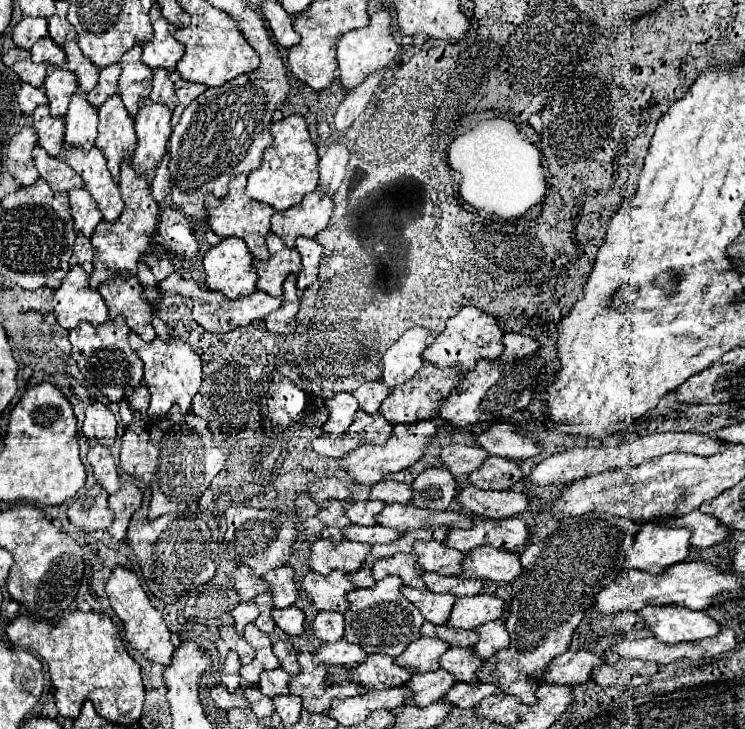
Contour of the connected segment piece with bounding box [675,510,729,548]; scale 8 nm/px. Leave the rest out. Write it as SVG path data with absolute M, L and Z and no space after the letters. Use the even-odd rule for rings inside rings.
M699 510L679 516L675 518L675 522L679 522L679 526L687 526L693 534L691 534L691 546L695 548L709 548L713 544L719 544L721 540L725 540L729 536L729 528L719 524L713 516L703 514Z

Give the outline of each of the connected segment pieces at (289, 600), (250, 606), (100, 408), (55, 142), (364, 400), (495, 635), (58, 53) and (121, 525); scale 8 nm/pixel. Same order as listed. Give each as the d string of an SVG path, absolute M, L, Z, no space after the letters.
M289 566L269 570L267 574L263 574L263 580L269 584L269 590L273 592L275 608L287 608L295 602L297 586L295 586L295 574Z
M251 600L251 602L239 602L239 604L231 610L231 616L233 616L233 620L235 620L235 630L237 630L239 634L243 634L245 626L251 624L251 622L255 622L255 618L259 616L259 610L257 610L257 606L255 606L253 600Z
M91 404L85 410L83 420L83 434L87 440L97 440L103 444L111 444L117 436L117 418L115 414L103 404Z
M39 106L39 110L33 112L33 128L39 138L39 146L53 158L59 156L63 148L63 136L65 136L65 122L63 118L53 118L49 114L49 106Z
M373 380L373 382L365 382L361 384L353 396L359 402L359 410L367 412L367 414L377 414L377 408L381 406L381 402L389 396L389 388L383 386L381 380Z
M493 620L483 626L477 626L475 632L479 634L479 642L473 646L473 652L481 660L489 660L491 656L495 656L497 650L509 646L509 634L501 620Z
M45 36L45 38L37 40L35 46L31 48L31 60L37 64L45 62L45 64L53 64L53 66L61 68L65 64L65 54L55 42L51 42L49 36Z
M123 484L117 494L109 496L109 508L113 512L113 524L109 526L109 534L115 540L121 540L121 542L125 540L131 514L139 510L141 498L143 498L141 488L137 488L135 484Z

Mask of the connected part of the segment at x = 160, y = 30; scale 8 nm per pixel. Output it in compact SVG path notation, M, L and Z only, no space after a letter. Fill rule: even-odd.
M157 4L151 6L151 24L155 28L155 38L143 46L143 64L149 68L165 68L167 74L173 74L177 70L177 62L183 58L185 50L183 46L173 38L171 26L163 18Z

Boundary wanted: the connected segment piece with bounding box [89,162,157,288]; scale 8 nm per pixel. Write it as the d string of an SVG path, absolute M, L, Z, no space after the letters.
M125 162L121 166L119 188L121 188L121 198L125 202L121 218L115 224L99 222L99 226L95 228L95 234L91 238L93 250L95 250L95 258L93 258L93 274L91 274L89 284L93 288L99 288L105 280L109 280L109 278L113 278L117 274L123 274L123 276L137 274L137 264L139 264L141 256L149 250L149 240L155 234L157 202L151 196L147 178L137 176L135 170L131 170L131 164Z

